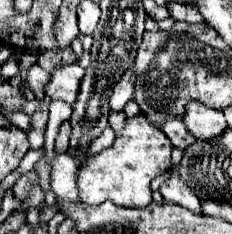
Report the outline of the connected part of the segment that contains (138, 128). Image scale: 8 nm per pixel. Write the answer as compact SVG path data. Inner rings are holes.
M139 112L137 116L127 118L123 132L115 136L113 146L97 156L89 156L89 160L81 164L77 180L81 202L97 206L111 200L125 208L147 208L151 204L151 180L173 166L171 150L173 144L169 138L153 126L145 114Z

